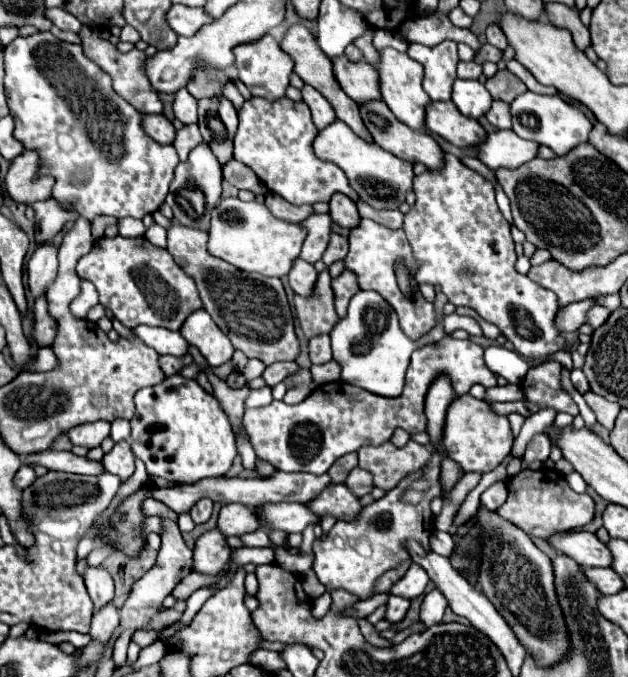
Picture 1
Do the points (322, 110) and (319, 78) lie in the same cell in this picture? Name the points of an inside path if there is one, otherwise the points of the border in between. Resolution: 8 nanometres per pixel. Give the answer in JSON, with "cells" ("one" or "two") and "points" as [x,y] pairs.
{"cells":"two","points":[[305,84],[313,86],[315,90],[318,90],[331,103],[331,106],[333,106],[333,110],[336,114],[336,119]]}

